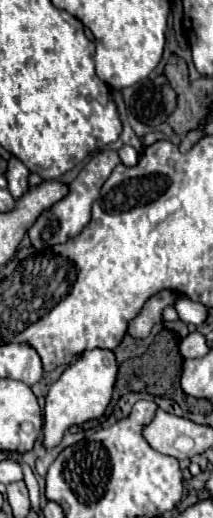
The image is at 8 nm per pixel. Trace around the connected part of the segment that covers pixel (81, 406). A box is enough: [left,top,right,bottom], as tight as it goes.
[45,350,117,448]

